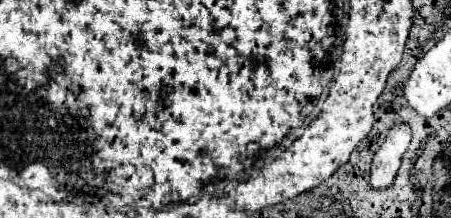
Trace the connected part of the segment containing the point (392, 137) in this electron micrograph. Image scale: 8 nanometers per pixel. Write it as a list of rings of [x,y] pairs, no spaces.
[[[397,123],[391,127],[385,143],[377,149],[371,163],[371,187],[385,187],[393,183],[399,169],[401,157],[411,141],[411,129],[407,123]]]

